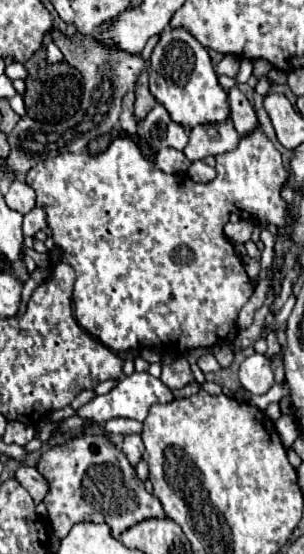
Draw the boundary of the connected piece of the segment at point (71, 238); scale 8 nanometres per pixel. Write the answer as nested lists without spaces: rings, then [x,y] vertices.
[[[255,128],[249,136],[241,138],[239,146],[233,152],[217,156],[215,170],[217,170],[217,178],[205,184],[193,182],[189,176],[164,173],[141,154],[141,150],[139,150],[139,146],[133,138],[121,136],[121,138],[115,138],[109,144],[109,148],[99,156],[69,154],[67,152],[67,154],[59,154],[55,158],[47,158],[27,172],[25,180],[37,194],[37,206],[43,208],[45,214],[47,214],[47,226],[53,232],[55,246],[59,246],[63,250],[63,256],[65,256],[67,264],[71,264],[75,274],[77,274],[75,290],[73,290],[75,318],[77,318],[79,326],[83,326],[91,336],[101,340],[107,348],[111,348],[115,352],[137,350],[137,348],[153,348],[161,354],[179,354],[179,352],[183,354],[189,348],[201,348],[201,346],[215,346],[215,344],[231,342],[231,338],[235,336],[237,314],[243,308],[243,304],[249,300],[249,296],[253,294],[253,286],[249,282],[249,276],[243,268],[241,258],[235,254],[231,242],[223,234],[223,226],[225,226],[223,223],[227,223],[230,215],[235,213],[239,214],[241,218],[247,218],[247,220],[257,222],[257,224],[269,222],[269,224],[275,224],[275,226],[283,226],[283,222],[287,222],[287,206],[285,206],[279,190],[281,190],[283,182],[287,182],[287,170],[283,166],[281,152],[269,142],[269,138],[263,134],[261,128]]]

